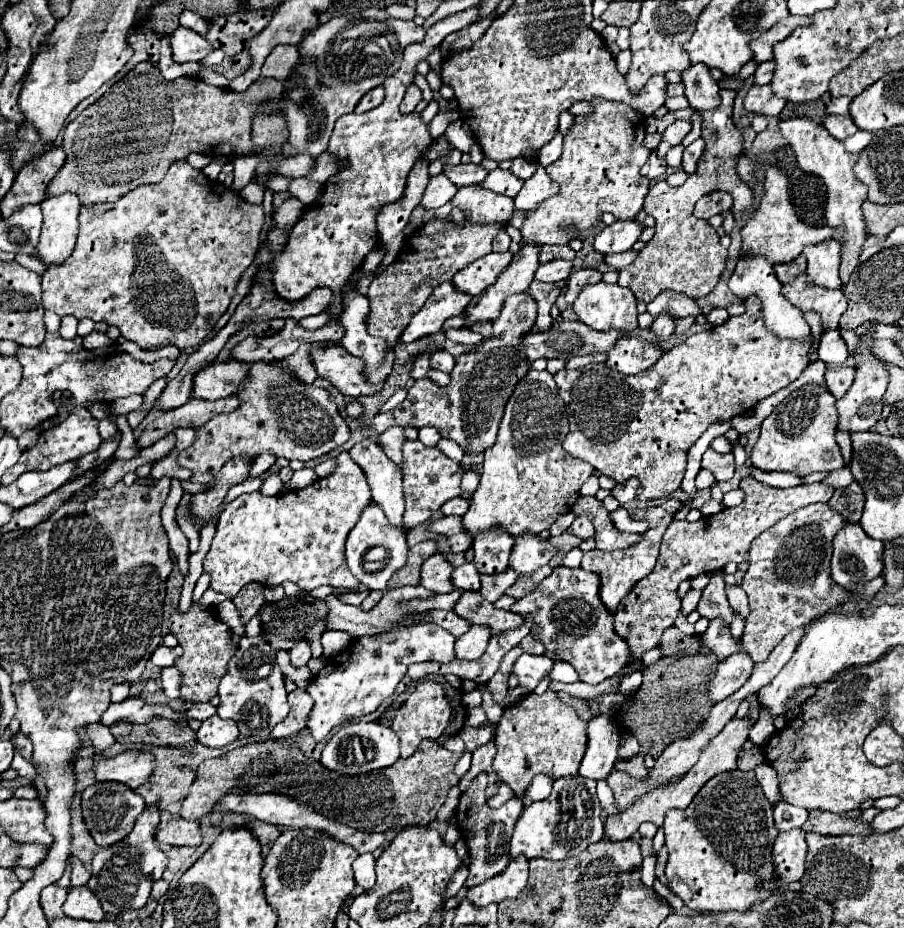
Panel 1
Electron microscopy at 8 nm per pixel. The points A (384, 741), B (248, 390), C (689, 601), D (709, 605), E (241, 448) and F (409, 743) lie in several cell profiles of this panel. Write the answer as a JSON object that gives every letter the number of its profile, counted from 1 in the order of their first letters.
{"A":1,"B":2,"C":3,"D":4,"E":2,"F":5}

